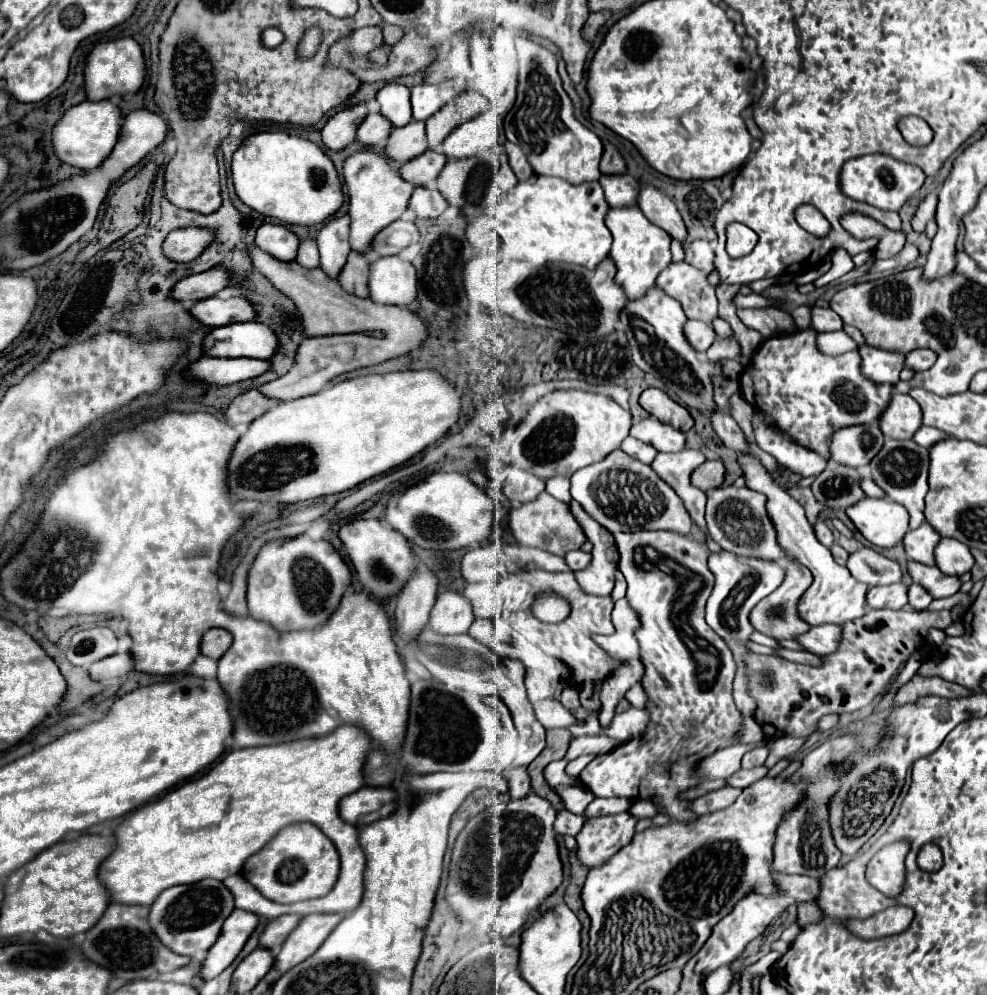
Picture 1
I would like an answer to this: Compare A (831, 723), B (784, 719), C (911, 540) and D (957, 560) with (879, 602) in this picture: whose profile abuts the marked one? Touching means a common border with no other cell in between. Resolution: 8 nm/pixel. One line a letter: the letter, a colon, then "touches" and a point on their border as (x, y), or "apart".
A: apart
B: touches (887, 608)
C: apart
D: apart

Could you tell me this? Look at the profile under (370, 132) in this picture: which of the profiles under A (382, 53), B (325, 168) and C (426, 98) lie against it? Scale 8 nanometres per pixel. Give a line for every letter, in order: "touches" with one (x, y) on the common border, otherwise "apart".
A: apart
B: apart
C: apart

